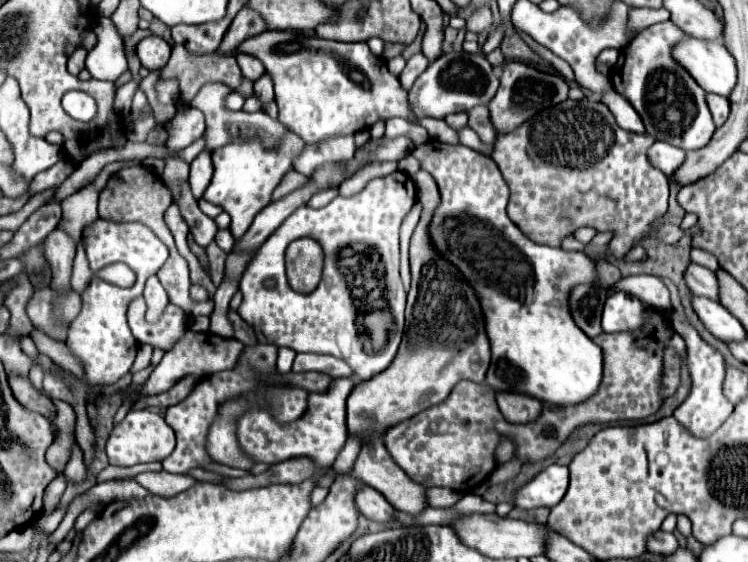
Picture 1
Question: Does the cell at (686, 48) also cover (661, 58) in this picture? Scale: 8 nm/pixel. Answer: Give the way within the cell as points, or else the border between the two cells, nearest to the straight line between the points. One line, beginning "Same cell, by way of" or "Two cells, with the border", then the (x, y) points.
Two cells, with the border (687, 35), (674, 44), (672, 58), (674, 62), (677, 62), (684, 70), (687, 70), (688, 74), (707, 93)

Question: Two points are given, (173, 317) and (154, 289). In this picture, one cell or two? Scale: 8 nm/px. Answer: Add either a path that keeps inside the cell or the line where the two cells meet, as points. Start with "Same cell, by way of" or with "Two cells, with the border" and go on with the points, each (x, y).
Two cells, with the border (143, 297), (147, 304), (145, 317), (151, 323), (158, 323), (161, 320), (169, 303)

